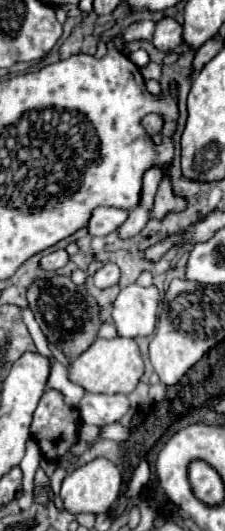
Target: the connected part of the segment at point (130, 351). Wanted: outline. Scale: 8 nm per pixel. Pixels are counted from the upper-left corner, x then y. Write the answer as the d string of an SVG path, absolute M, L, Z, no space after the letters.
M97 338L69 368L69 380L83 386L87 392L101 394L129 394L139 384L145 372L139 346L133 338Z

